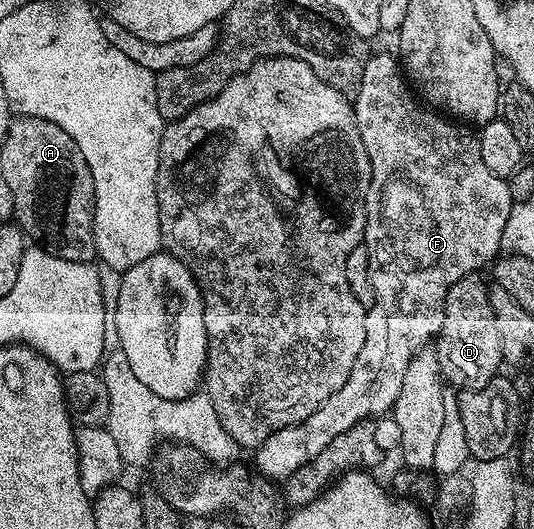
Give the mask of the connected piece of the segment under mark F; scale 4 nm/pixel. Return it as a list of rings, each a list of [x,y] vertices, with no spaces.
[[[377,52],[370,56],[369,61],[363,67],[363,79],[357,84],[357,92],[353,101],[359,135],[363,139],[363,147],[367,151],[367,159],[371,163],[369,186],[365,192],[365,235],[363,238],[363,244],[369,256],[369,274],[373,288],[373,304],[368,306],[365,314],[367,339],[363,343],[363,351],[359,351],[359,359],[355,359],[355,367],[351,367],[351,375],[347,379],[347,383],[343,383],[343,387],[339,387],[339,391],[335,391],[335,395],[331,395],[331,399],[327,399],[327,403],[323,403],[315,412],[307,415],[307,419],[303,419],[297,425],[275,431],[263,444],[257,446],[255,456],[257,456],[258,470],[256,469],[256,472],[265,479],[273,479],[269,477],[284,479],[291,476],[296,469],[303,467],[311,459],[315,459],[315,455],[319,455],[319,451],[323,451],[323,447],[327,447],[327,443],[331,443],[331,439],[343,435],[343,431],[362,424],[366,419],[373,419],[369,417],[377,417],[380,413],[388,414],[393,408],[395,399],[399,399],[399,391],[403,388],[403,375],[407,375],[407,365],[411,363],[416,353],[421,352],[436,338],[443,327],[443,311],[445,310],[447,291],[456,281],[463,279],[463,275],[484,270],[484,265],[486,264],[486,268],[498,256],[499,250],[502,248],[503,227],[507,227],[507,219],[515,204],[515,199],[509,190],[508,180],[495,175],[495,171],[490,171],[487,163],[483,163],[481,143],[474,134],[472,137],[471,134],[464,133],[459,126],[452,125],[452,123],[457,123],[450,120],[448,116],[422,104],[418,94],[411,88],[398,58],[394,54],[393,57],[389,53]]]

